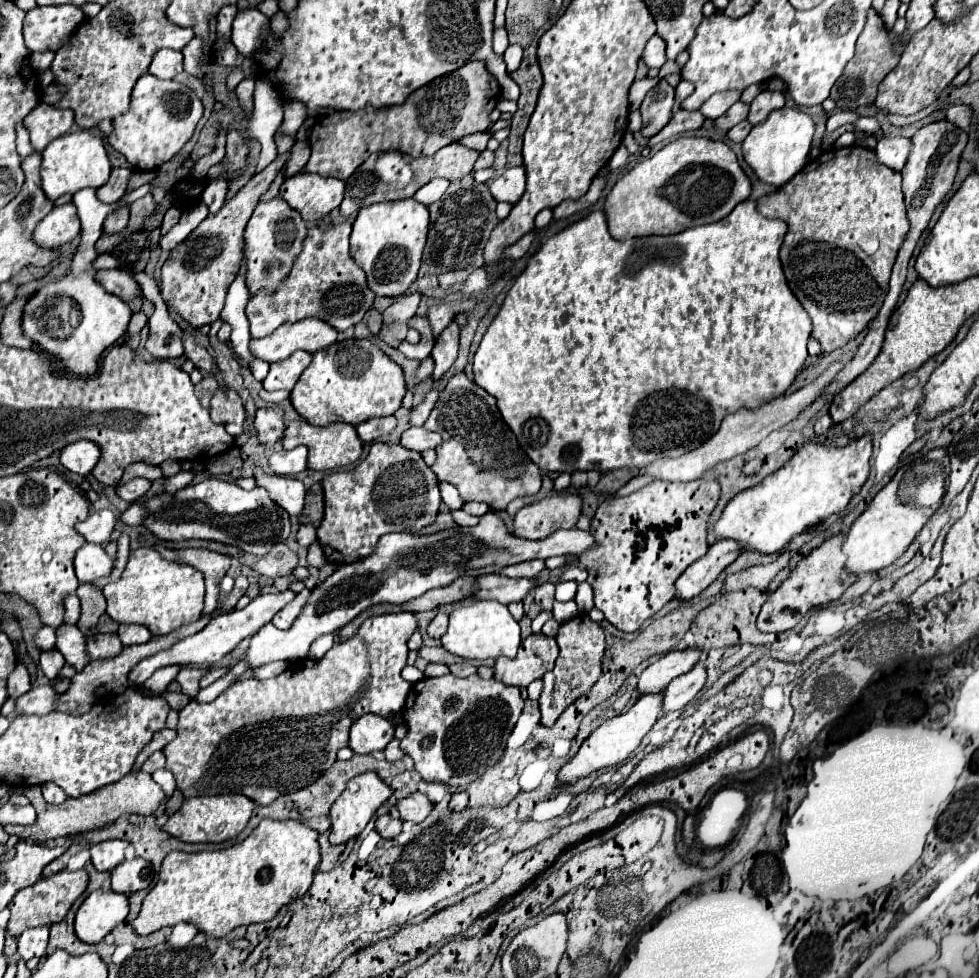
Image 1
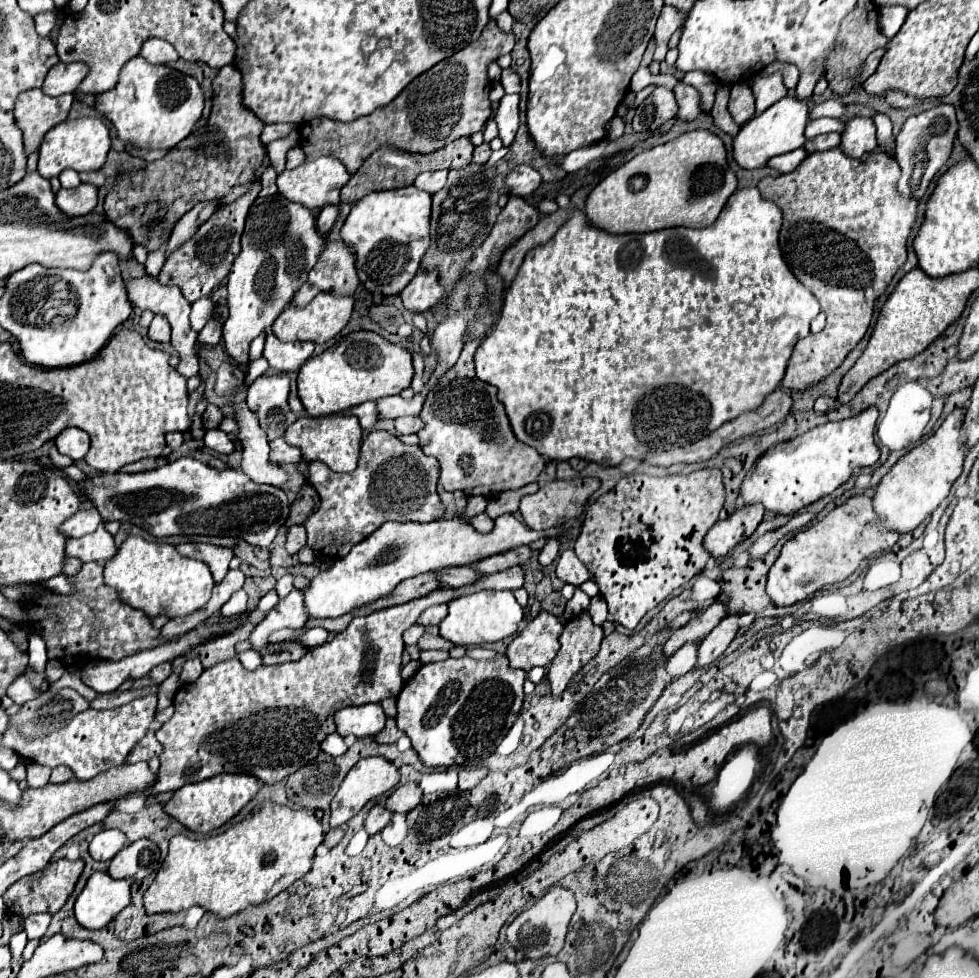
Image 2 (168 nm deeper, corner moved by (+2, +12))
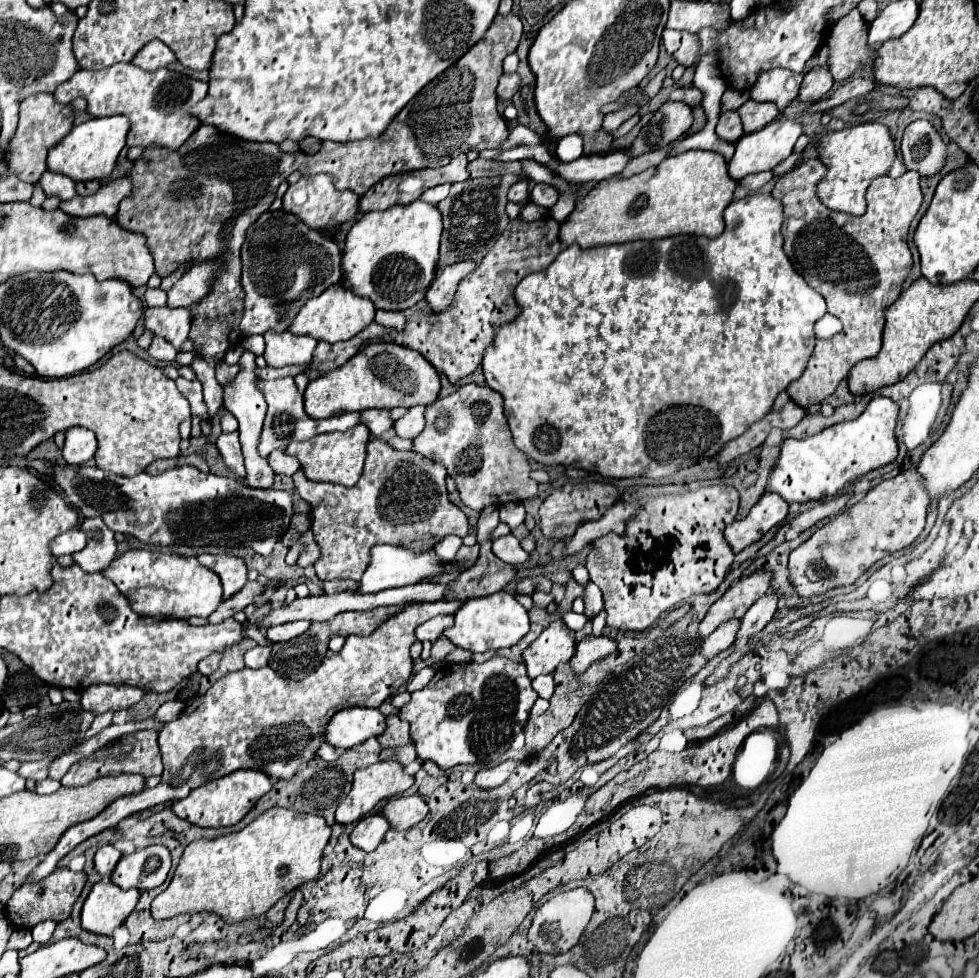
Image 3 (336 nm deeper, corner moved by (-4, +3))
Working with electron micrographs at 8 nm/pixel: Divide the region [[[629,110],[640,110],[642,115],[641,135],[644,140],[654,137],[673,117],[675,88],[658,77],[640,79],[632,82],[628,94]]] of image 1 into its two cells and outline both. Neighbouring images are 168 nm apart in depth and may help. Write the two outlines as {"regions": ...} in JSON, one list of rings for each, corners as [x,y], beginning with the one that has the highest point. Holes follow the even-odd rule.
{"regions":[[[[645,77],[645,79],[640,79],[632,82],[632,86],[630,86],[629,94],[628,94],[628,102],[629,102],[629,110],[636,111],[640,108],[646,94],[659,83],[659,78],[654,77],[654,79],[650,79],[650,77]]],[[[664,79],[659,80],[659,83],[646,94],[639,108],[642,115],[642,129],[639,133],[644,136],[644,140],[654,137],[671,121],[675,102],[675,88],[668,85]]]]}

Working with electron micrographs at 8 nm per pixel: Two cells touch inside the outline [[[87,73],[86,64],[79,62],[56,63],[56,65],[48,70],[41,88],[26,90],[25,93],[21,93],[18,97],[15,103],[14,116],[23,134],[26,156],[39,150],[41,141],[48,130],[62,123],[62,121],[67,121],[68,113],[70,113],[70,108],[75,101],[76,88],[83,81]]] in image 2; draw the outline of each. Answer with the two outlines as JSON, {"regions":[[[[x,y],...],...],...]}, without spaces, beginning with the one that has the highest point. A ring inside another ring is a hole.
{"regions":[[[[79,62],[56,63],[48,70],[42,92],[50,96],[75,94],[76,88],[88,73],[87,65]]],[[[41,88],[21,93],[15,103],[14,116],[23,134],[26,156],[39,150],[48,130],[67,121],[74,101],[75,94],[50,96]]]]}

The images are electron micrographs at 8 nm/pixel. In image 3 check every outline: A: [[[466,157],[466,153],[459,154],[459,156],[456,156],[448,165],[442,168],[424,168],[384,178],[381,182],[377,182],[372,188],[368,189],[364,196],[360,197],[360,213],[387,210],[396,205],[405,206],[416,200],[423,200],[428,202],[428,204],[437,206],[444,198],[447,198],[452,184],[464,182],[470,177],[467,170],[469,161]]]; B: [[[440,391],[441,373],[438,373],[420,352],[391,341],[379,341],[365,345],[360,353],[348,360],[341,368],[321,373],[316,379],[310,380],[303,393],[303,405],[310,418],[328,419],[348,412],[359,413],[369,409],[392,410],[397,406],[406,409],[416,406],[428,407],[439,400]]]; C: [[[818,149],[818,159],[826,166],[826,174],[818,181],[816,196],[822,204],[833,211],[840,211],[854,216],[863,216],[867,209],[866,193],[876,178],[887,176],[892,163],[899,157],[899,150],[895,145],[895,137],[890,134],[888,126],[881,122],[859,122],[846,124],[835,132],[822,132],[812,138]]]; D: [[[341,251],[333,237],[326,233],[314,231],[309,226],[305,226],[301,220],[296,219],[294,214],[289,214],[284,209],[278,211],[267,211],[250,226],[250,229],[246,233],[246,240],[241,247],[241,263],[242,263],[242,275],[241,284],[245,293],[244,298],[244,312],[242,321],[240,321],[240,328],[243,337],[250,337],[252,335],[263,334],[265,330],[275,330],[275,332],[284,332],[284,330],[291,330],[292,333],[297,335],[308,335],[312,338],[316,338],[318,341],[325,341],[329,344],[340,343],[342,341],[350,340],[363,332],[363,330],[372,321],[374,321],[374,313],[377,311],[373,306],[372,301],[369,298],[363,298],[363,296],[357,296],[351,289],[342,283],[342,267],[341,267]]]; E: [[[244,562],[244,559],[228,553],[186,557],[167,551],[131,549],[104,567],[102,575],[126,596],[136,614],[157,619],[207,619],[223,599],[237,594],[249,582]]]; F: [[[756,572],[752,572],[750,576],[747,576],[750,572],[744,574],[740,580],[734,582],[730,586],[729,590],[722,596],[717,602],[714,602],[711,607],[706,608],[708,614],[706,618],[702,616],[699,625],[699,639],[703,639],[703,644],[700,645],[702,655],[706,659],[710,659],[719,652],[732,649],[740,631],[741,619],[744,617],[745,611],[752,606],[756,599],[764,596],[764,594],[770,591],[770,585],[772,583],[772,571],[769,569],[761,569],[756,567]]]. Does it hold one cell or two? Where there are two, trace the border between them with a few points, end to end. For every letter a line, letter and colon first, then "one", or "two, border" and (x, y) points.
A: two, border (451, 184), (444, 182), (429, 187), (419, 199)
B: one
C: one
D: two, border (341, 282), (329, 285), (318, 295), (310, 298), (297, 311), (289, 325), (289, 329)
E: two, border (197, 557), (205, 567), (211, 569), (218, 576), (223, 598)
F: two, border (741, 618), (731, 617), (722, 621), (703, 639)

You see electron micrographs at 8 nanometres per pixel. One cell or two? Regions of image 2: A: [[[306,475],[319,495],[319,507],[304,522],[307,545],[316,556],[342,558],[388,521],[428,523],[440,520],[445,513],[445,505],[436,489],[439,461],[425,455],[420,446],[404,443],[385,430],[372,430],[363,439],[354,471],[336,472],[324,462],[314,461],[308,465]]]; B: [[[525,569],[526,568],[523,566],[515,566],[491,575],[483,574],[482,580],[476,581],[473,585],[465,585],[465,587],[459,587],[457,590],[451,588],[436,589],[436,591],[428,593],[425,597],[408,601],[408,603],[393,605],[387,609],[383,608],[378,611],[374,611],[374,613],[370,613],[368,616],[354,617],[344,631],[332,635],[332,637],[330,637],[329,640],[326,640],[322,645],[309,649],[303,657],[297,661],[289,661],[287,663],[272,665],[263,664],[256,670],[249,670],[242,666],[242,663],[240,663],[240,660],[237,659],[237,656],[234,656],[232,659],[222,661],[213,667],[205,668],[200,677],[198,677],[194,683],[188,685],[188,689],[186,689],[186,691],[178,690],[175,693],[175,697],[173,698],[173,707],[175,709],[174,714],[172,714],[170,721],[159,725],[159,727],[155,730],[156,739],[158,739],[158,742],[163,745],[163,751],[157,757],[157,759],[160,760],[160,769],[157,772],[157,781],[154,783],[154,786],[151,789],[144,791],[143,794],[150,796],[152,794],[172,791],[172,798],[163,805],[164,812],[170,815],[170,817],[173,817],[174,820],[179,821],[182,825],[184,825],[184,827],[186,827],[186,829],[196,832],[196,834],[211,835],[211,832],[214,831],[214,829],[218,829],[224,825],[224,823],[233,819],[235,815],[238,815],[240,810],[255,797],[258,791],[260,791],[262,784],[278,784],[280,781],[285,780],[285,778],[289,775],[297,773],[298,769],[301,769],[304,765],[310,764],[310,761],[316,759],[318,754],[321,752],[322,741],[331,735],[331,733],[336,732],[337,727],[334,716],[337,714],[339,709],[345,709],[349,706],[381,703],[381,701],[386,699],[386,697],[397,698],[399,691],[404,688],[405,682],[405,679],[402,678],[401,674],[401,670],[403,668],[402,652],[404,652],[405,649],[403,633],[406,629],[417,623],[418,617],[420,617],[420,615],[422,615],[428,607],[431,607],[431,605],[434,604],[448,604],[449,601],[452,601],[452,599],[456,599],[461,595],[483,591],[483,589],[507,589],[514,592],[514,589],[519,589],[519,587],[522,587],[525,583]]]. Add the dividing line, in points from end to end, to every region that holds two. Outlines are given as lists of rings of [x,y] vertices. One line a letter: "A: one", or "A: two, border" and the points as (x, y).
A: one
B: two, border (262, 783), (250, 774), (221, 772), (198, 782), (184, 784), (173, 792)

